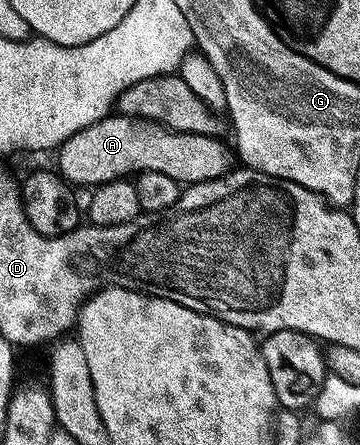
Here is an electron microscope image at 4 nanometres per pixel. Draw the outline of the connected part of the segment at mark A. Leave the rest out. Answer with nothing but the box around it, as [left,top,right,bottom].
[57,112,233,188]

